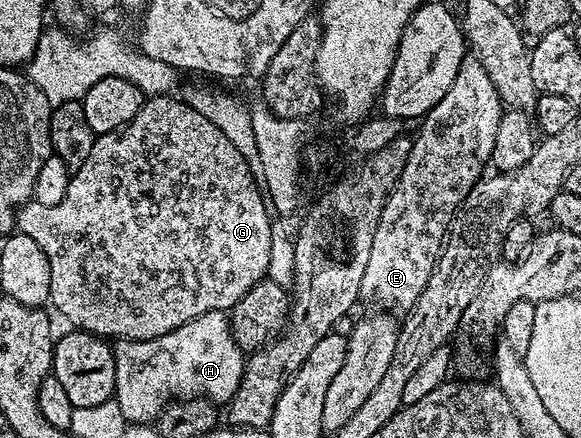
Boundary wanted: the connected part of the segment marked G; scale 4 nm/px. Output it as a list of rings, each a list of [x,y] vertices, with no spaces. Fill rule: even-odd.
[[[169,94],[145,99],[138,114],[134,114],[126,126],[96,136],[86,162],[71,173],[62,202],[54,206],[42,206],[35,202],[25,204],[19,209],[16,228],[42,246],[42,254],[46,254],[46,262],[50,262],[48,298],[51,307],[56,307],[72,323],[73,329],[103,338],[157,340],[162,338],[162,334],[170,334],[170,330],[178,330],[178,326],[186,326],[186,322],[207,312],[227,313],[251,287],[269,275],[268,267],[272,264],[272,220],[268,212],[270,208],[265,193],[234,142],[230,142],[230,138],[226,138],[226,134],[222,134],[222,130],[218,130],[210,118],[198,114],[198,110],[185,104],[183,99]]]

